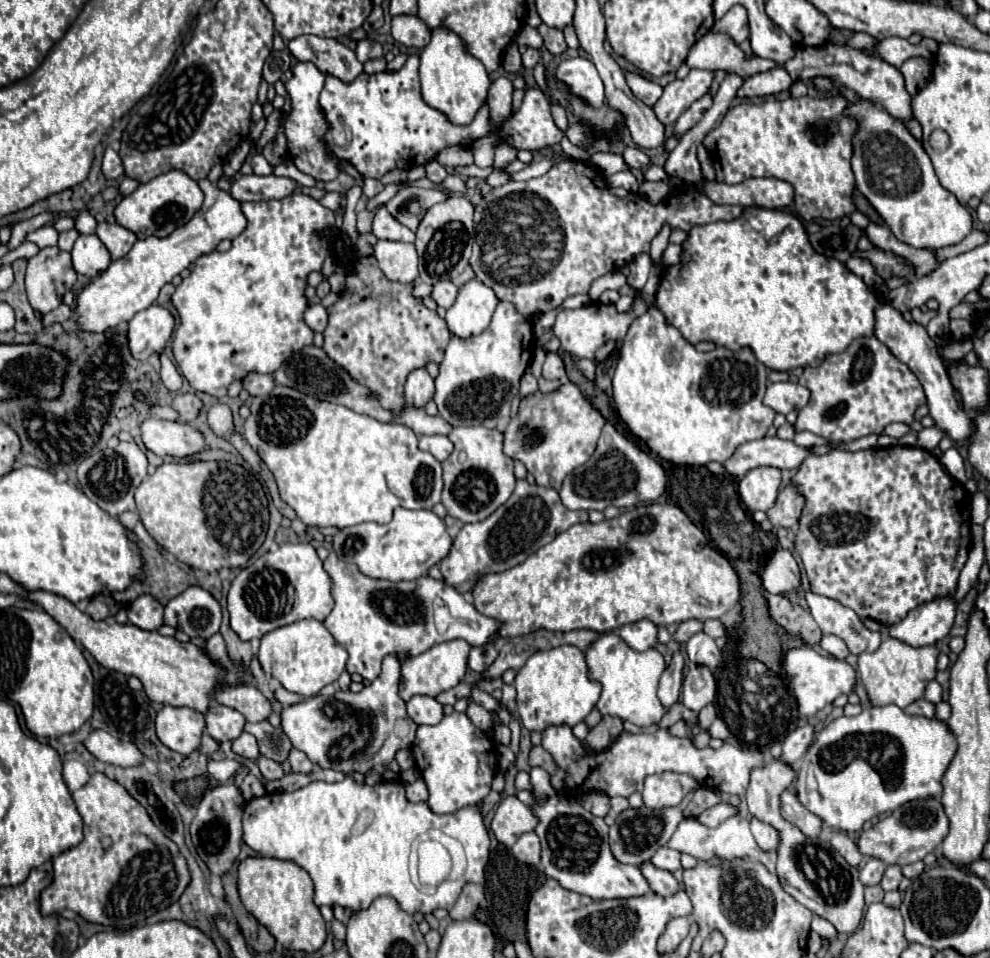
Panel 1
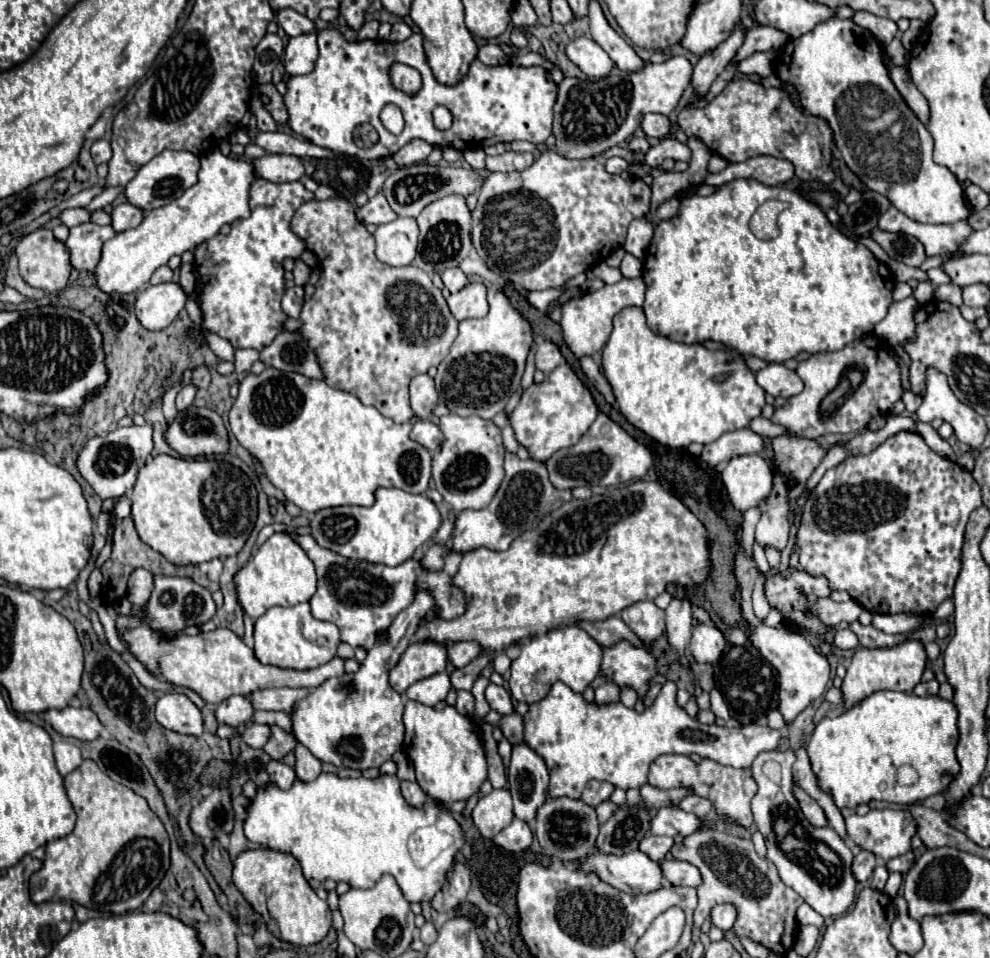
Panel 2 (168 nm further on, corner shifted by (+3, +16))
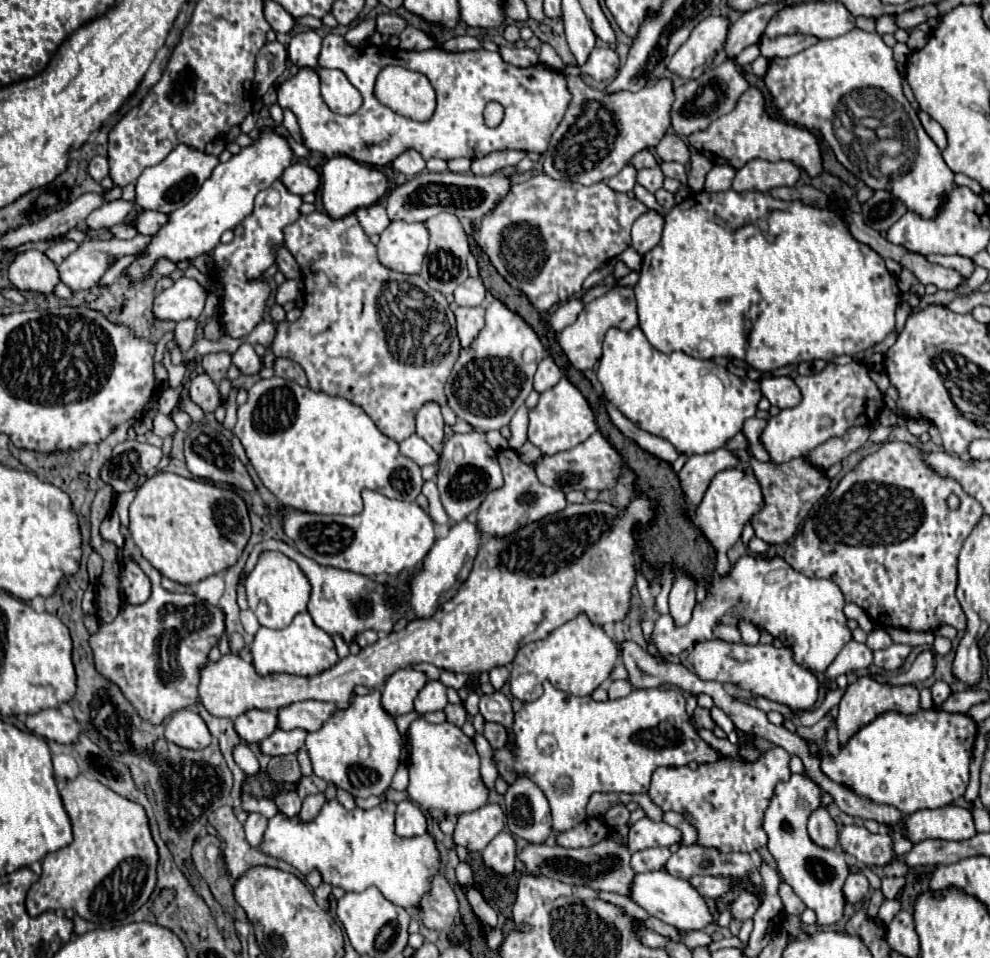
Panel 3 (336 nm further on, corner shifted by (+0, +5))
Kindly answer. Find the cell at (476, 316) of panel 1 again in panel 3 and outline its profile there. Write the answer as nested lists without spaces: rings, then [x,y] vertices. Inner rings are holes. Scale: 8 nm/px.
[[[458,307],[454,315],[456,315],[456,329],[458,329],[460,345],[464,349],[484,329],[484,309],[482,307]]]

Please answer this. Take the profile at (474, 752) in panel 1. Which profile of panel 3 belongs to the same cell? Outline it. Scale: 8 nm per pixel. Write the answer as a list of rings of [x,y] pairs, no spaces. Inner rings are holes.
[[[418,717],[410,725],[410,737],[412,753],[408,759],[408,797],[424,813],[436,821],[444,821],[446,817],[476,811],[488,801],[488,789],[480,777],[480,757],[476,753],[474,741],[466,737],[460,727],[448,721],[434,725]]]

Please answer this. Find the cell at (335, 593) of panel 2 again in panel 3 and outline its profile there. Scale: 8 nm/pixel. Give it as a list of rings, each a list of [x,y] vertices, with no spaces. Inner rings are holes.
[[[276,539],[262,541],[252,549],[252,553],[248,555],[248,561],[242,569],[242,577],[246,577],[254,569],[258,555],[262,551],[268,551],[268,549],[280,551],[298,563],[300,571],[306,575],[306,579],[310,583],[310,615],[312,615],[314,623],[330,635],[340,633],[346,639],[346,643],[354,641],[356,633],[364,631],[364,629],[390,633],[394,629],[394,625],[406,615],[406,603],[404,601],[400,601],[400,609],[394,607],[392,601],[384,601],[384,585],[380,585],[380,583],[376,583],[364,575],[358,575],[358,573],[350,573],[350,571],[342,571],[342,569],[334,569],[334,567],[322,567],[314,559],[304,557],[294,547],[286,545],[284,541],[276,541]]]

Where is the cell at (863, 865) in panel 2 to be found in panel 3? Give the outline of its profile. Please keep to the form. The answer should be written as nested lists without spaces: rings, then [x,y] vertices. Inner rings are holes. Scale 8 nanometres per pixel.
[[[850,873],[846,883],[844,883],[844,887],[842,887],[842,893],[844,893],[844,899],[848,903],[864,901],[864,897],[870,893],[868,879],[862,873]]]

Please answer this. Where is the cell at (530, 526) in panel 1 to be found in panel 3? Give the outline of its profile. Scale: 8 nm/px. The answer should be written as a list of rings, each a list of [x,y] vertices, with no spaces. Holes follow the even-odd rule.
[[[504,449],[498,453],[500,459],[500,467],[504,473],[504,485],[492,493],[488,493],[488,497],[484,499],[484,503],[478,509],[478,517],[476,517],[476,525],[480,527],[480,531],[484,535],[492,535],[492,537],[506,537],[510,533],[514,533],[516,529],[538,521],[546,515],[558,513],[566,507],[566,497],[562,491],[556,491],[552,487],[546,487],[538,481],[536,471],[532,465],[526,465],[524,461],[520,461],[518,453],[514,449]]]

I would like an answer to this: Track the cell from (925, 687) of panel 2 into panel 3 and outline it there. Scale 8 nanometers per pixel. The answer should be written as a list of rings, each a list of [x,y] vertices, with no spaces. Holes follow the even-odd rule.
[[[936,681],[936,683],[930,687],[930,691],[932,691],[932,699],[934,699],[934,703],[936,703],[938,707],[940,707],[940,705],[950,697],[950,693],[952,693],[950,685],[944,683],[944,681]]]

